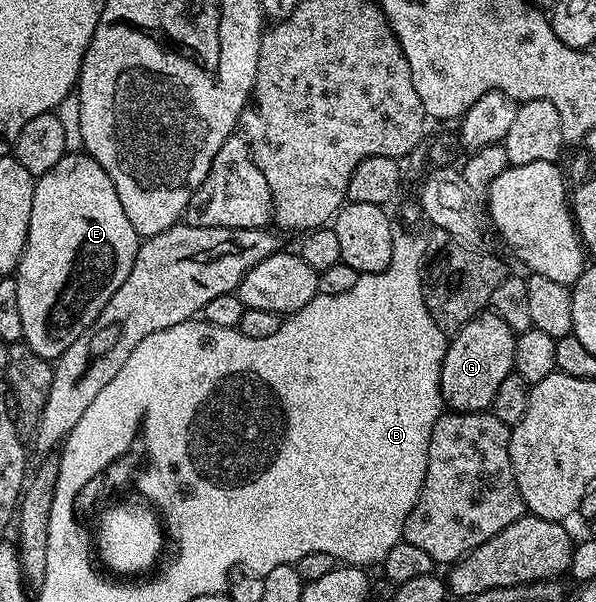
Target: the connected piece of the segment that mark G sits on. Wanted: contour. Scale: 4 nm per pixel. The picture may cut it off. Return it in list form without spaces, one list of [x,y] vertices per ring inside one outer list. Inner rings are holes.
[[[483,310],[449,337],[440,370],[442,403],[452,412],[484,412],[489,409],[500,382],[514,371],[516,334],[492,310]]]

